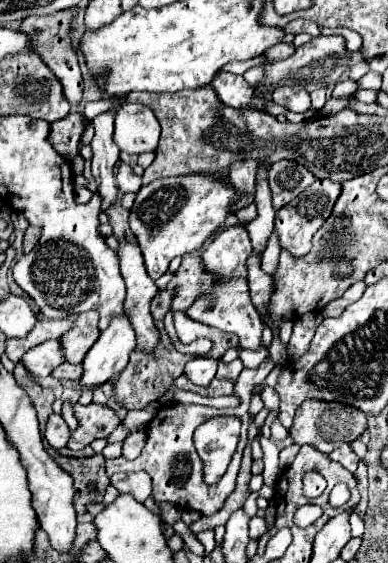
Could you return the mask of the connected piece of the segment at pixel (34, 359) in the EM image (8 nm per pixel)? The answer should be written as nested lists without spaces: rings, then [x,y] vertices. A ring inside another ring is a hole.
[[[45,341],[41,345],[37,345],[35,349],[29,349],[21,363],[27,367],[27,371],[39,375],[39,377],[47,377],[51,375],[51,371],[65,363],[65,357],[61,353],[61,341]]]

